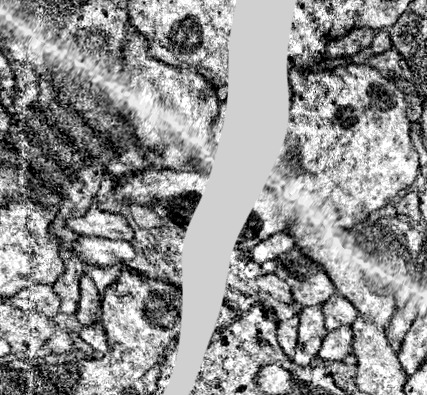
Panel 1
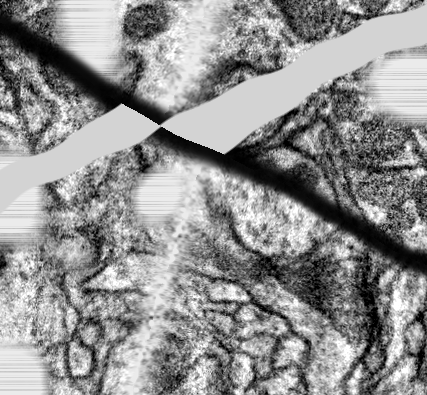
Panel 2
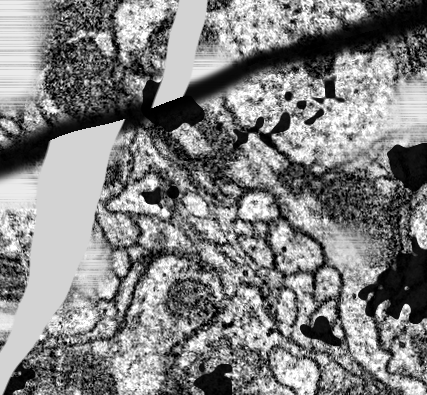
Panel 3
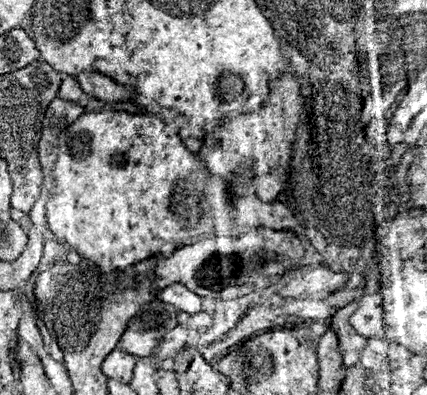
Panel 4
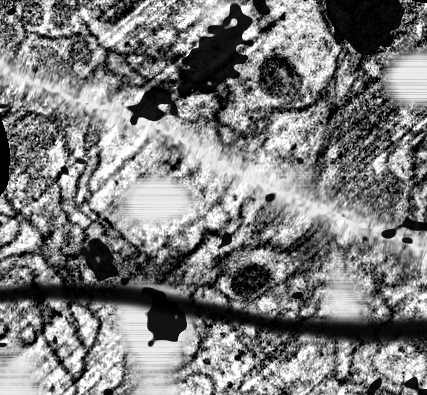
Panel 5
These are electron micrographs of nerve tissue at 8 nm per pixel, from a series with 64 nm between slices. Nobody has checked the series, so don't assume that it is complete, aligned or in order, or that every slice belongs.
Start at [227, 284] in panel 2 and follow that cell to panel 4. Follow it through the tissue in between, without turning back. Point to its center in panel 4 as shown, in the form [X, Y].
[181, 298]

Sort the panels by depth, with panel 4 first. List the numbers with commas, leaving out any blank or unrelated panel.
4, 1, 5, 3, 2

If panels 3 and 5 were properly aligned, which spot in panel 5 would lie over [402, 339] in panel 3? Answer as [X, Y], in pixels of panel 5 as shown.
[67, 368]

